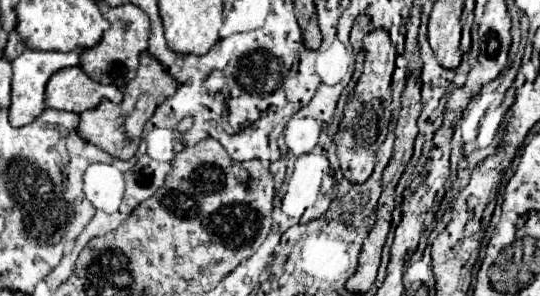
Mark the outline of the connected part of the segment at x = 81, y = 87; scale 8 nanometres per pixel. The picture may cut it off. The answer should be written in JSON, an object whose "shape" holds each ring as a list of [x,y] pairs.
{"shape":[[[79,66],[55,72],[45,88],[45,104],[49,108],[77,114],[95,108],[101,98],[109,98],[111,102],[119,104],[123,96],[117,86],[105,86],[87,78]]]}

